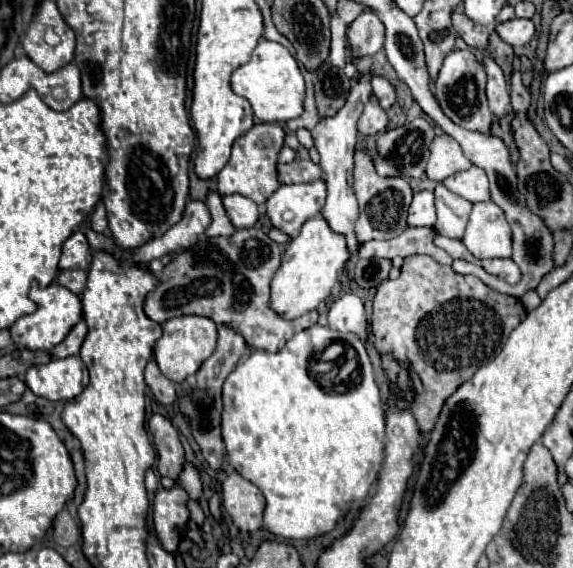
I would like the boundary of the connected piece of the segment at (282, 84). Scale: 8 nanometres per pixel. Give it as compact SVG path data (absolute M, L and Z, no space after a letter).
M260 39L250 61L240 65L232 73L232 91L250 101L254 115L264 123L290 121L302 115L304 101L304 77L298 69L296 59L280 43Z

